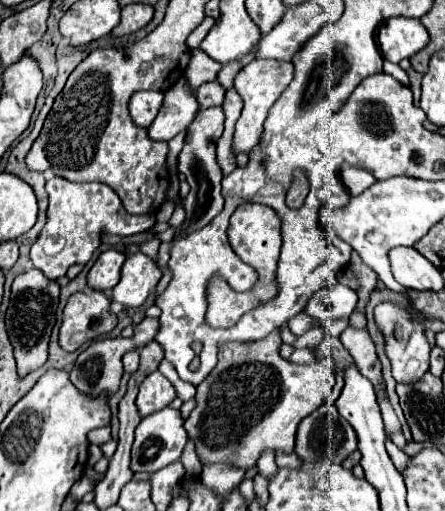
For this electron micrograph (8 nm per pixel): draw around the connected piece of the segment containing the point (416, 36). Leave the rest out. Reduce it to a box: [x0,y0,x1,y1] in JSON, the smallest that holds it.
[377,17,428,63]

